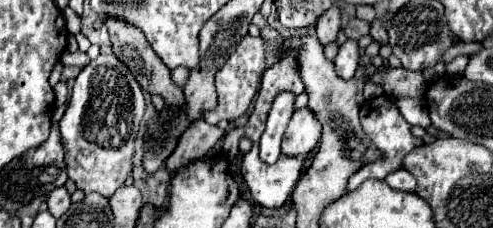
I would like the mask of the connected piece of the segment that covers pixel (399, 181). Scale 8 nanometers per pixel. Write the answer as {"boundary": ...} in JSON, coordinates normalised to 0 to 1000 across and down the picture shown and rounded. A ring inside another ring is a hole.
{"boundary":[[[805,746],[801,763],[789,763],[781,798],[801,833],[822,833],[822,842],[834,842],[838,816],[846,816],[846,781],[838,781],[838,763],[830,763],[826,746]]]}

